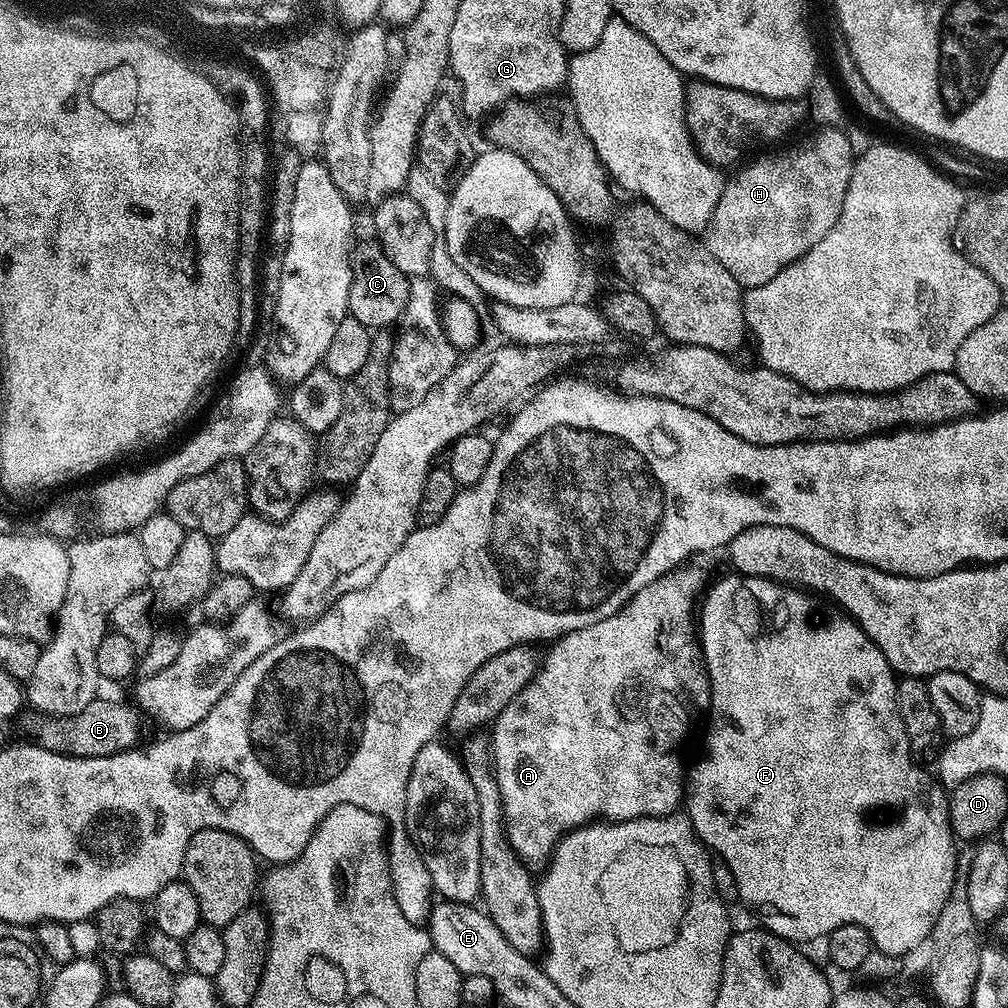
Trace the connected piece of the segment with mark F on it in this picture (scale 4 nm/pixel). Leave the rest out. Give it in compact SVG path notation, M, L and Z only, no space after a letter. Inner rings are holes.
M731 575L732 576L722 577L716 585L713 583L711 587L703 593L702 603L698 608L698 639L700 642L700 649L704 651L704 664L708 668L708 678L712 681L712 702L710 705L710 715L707 717L707 720L709 719L708 753L705 754L704 760L698 761L693 768L691 765L690 771L686 776L686 787L684 789L684 799L682 801L683 807L685 809L688 807L688 809L686 809L686 815L688 820L692 823L692 829L696 832L696 835L700 837L705 848L715 853L719 859L724 860L726 866L730 866L730 874L734 874L734 882L738 886L739 899L741 901L745 900L754 911L761 912L762 915L768 916L762 921L763 927L767 929L767 931L782 937L784 940L801 942L800 940L816 940L819 936L820 939L827 938L836 927L854 923L860 927L864 927L866 931L869 932L869 936L872 939L872 943L876 950L890 956L901 958L907 957L907 952L914 951L923 940L925 943L925 941L931 937L935 920L938 918L939 912L945 906L947 898L950 897L950 890L955 880L958 844L952 835L952 823L948 817L949 793L942 787L939 779L933 778L931 775L928 777L927 774L912 761L914 749L908 740L908 731L902 722L900 711L896 708L897 677L894 675L890 665L886 662L882 650L878 650L878 646L874 646L874 642L856 625L856 621L843 611L837 610L832 606L825 606L815 595L809 594L807 591L797 590L791 586L778 584L774 580L763 580L760 576Z

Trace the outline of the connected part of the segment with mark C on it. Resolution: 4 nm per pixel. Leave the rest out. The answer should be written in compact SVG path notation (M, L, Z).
M375 239L364 240L355 245L351 254L352 281L348 299L348 315L358 318L369 330L388 330L399 321L406 310L409 277L390 262Z

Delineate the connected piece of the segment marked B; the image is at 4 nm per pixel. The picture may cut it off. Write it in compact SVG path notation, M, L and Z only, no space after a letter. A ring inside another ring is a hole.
M97 698L90 702L90 706L86 706L86 710L78 710L78 714L73 716L45 716L42 712L28 710L19 717L19 720L21 719L20 724L28 735L25 737L31 743L37 744L39 748L45 748L63 756L82 758L113 756L119 752L126 752L129 748L135 748L141 743L142 716L131 703L128 704L123 704L120 700Z

